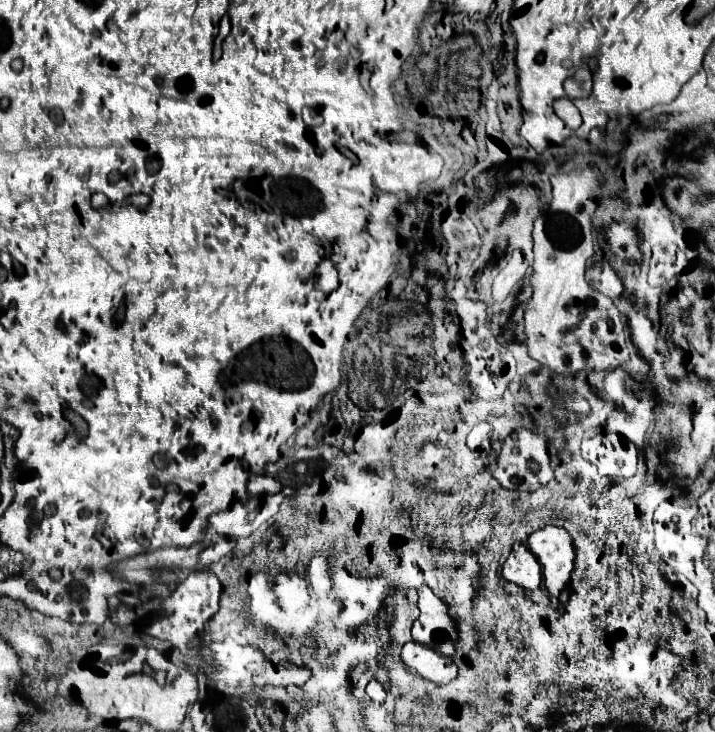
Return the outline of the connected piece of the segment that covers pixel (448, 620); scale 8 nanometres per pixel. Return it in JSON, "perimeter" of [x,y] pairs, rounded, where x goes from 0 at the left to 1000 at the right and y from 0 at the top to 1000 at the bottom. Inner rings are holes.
{"perimeter":[[[596,798],[585,803],[587,844],[576,855],[576,872],[599,872],[618,893],[638,893],[641,847],[629,839],[629,828]]]}

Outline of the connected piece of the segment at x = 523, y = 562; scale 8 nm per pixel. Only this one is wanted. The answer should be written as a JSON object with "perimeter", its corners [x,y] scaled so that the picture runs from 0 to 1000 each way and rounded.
{"perimeter":[[[722,743],[710,765],[705,768],[705,792],[733,801],[738,806],[750,806],[755,801],[758,795],[755,770],[733,743]]]}

